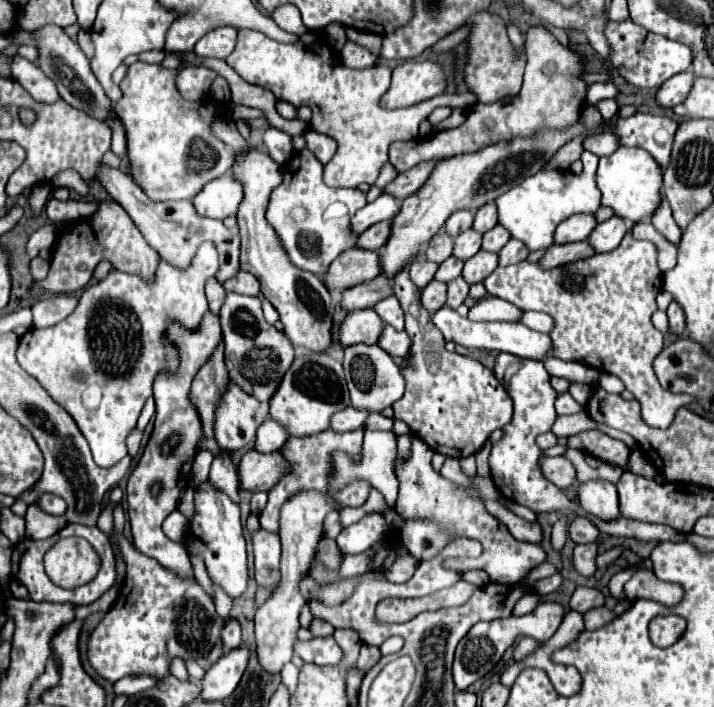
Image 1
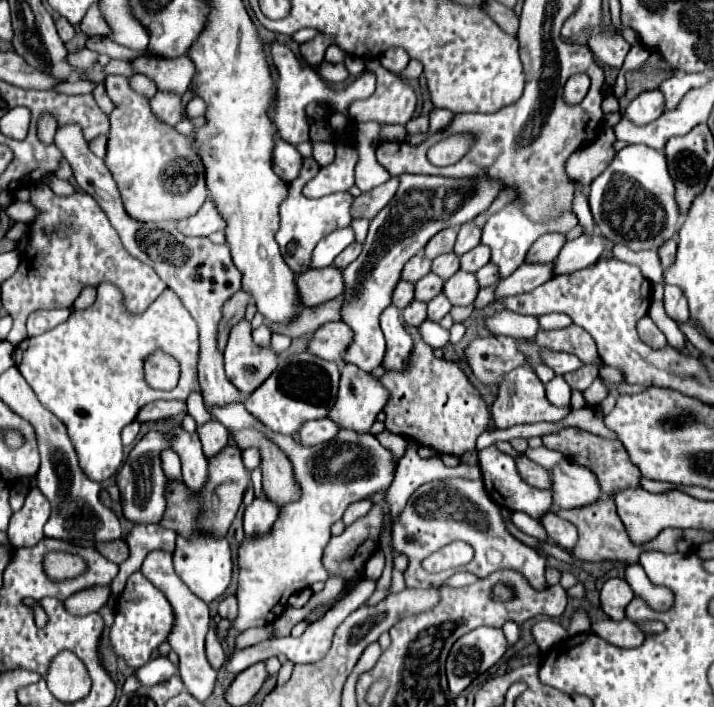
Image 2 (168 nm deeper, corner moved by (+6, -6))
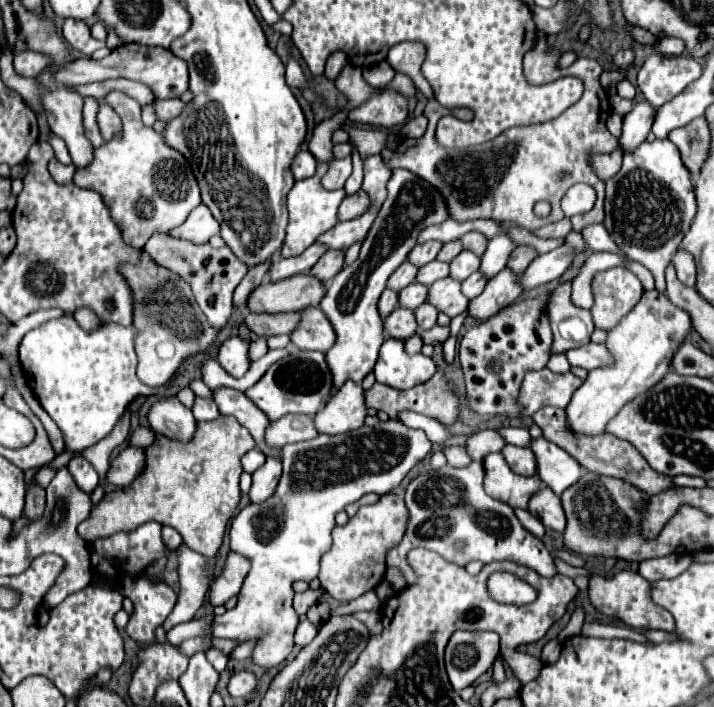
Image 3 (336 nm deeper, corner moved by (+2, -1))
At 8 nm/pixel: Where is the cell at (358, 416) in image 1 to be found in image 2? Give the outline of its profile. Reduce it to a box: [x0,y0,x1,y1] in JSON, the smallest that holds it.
[298,418,340,446]

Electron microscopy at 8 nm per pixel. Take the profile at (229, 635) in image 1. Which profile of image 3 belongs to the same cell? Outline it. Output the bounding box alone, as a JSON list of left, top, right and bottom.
[210,553,250,607]

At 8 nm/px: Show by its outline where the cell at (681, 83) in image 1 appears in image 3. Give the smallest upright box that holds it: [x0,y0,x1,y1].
[620,99,656,151]

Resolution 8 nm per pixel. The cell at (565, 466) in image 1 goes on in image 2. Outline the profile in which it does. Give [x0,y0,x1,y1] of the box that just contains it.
[514,454,550,488]

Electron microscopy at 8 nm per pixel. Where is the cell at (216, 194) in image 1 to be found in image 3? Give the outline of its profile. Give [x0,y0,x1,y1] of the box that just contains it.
[170,203,220,243]

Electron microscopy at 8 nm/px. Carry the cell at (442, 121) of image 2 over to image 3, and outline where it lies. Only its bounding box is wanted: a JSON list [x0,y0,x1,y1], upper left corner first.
[386,41,434,99]

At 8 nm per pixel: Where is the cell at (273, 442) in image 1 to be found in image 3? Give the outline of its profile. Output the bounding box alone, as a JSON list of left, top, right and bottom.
[242,447,266,473]

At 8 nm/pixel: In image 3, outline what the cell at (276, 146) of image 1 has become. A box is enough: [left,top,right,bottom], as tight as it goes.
[290,149,316,181]

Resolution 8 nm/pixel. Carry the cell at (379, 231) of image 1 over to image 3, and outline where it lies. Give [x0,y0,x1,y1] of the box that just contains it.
[310,249,346,281]

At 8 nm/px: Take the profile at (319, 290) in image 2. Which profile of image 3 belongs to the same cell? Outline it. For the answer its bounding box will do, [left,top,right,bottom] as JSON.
[248,273,324,313]

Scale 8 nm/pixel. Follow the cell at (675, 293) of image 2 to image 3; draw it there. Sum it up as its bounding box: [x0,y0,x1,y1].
[672,251,696,287]

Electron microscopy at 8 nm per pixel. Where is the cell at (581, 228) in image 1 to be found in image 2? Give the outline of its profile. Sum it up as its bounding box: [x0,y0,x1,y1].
[526,232,566,264]

